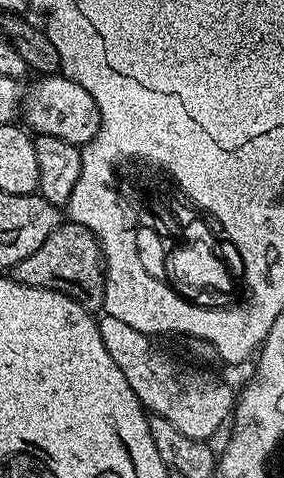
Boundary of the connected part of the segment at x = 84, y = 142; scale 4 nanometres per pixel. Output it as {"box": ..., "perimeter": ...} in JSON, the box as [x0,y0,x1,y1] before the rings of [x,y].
{"box":[21,75,102,147],"perimeter":[[[42,75],[37,78],[38,85],[25,90],[21,116],[26,116],[24,125],[27,130],[38,135],[52,135],[56,139],[64,139],[64,143],[72,143],[86,147],[93,142],[102,120],[96,107],[96,101],[80,83],[61,75]]]}

